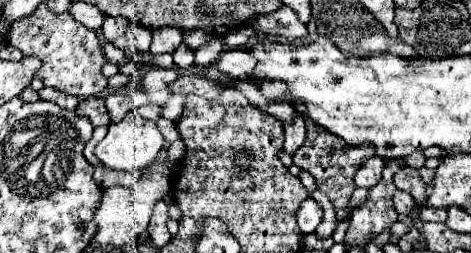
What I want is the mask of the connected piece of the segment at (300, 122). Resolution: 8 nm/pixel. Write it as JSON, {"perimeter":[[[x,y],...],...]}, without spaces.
{"perimeter":[[[295,113],[293,123],[283,123],[283,131],[285,131],[283,151],[293,155],[305,141],[305,119],[303,119],[303,115]]]}

